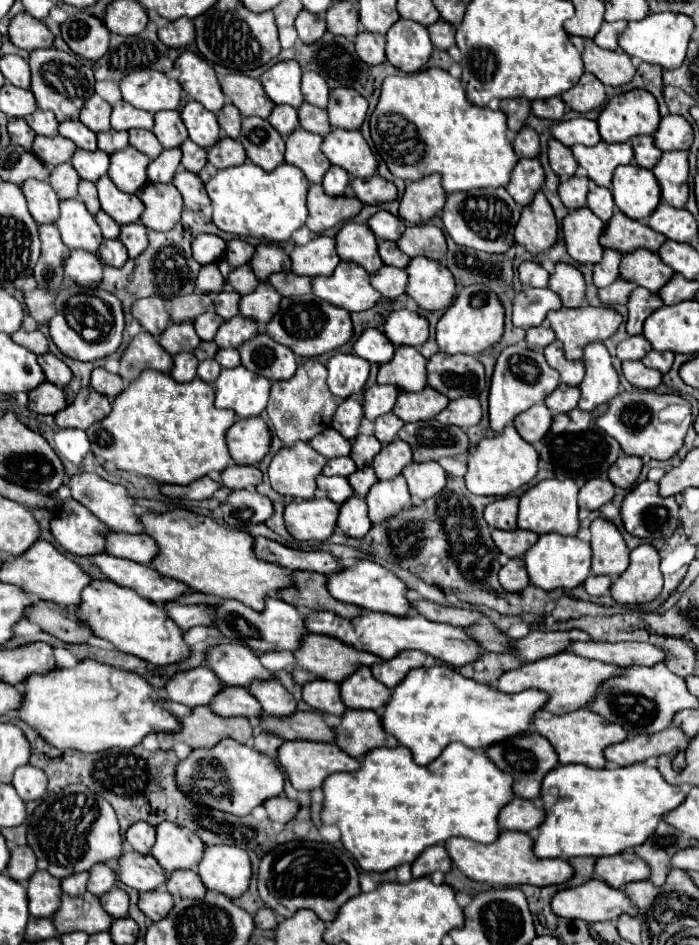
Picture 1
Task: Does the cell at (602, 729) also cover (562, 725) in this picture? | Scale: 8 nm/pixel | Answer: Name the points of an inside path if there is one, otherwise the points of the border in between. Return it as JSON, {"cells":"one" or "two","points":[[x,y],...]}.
{"cells":"one","points":[[579,740]]}

